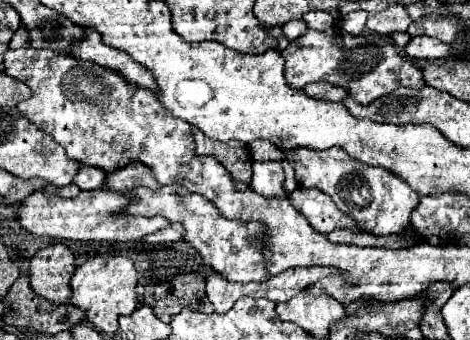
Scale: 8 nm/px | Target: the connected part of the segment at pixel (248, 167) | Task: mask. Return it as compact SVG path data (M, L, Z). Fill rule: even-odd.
M192 127L192 135L196 139L196 151L198 155L212 155L218 161L224 163L224 167L232 173L232 177L236 181L242 181L246 185L250 185L252 179L252 155L248 145L238 143L238 141L230 141L230 143L222 143L222 141L212 141L208 139L198 127Z

